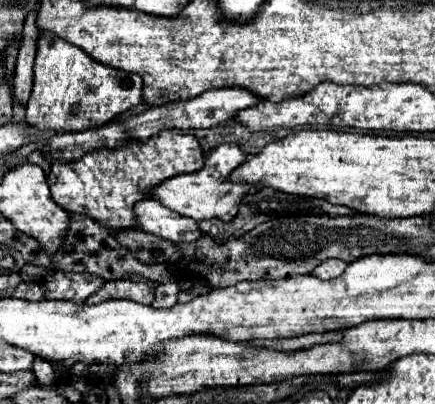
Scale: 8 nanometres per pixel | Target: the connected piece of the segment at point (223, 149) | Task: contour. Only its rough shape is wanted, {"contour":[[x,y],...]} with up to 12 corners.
{"contour":[[222,143],[200,171],[174,175],[150,197],[194,221],[236,213],[250,185],[228,173],[242,161]]}

